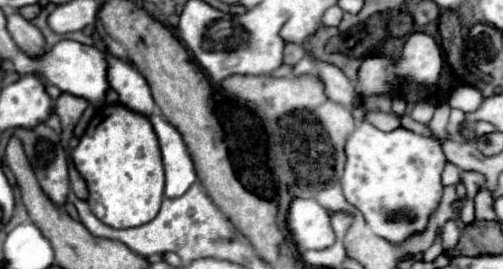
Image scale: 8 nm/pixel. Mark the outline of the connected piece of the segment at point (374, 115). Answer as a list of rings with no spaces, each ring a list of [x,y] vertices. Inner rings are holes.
[[[358,106],[356,110],[352,110],[352,114],[358,118],[358,120],[366,120],[370,122],[372,126],[376,126],[378,130],[384,130],[384,132],[390,132],[390,130],[396,130],[400,128],[400,118],[396,114],[384,114],[384,112],[366,112],[362,106]]]

